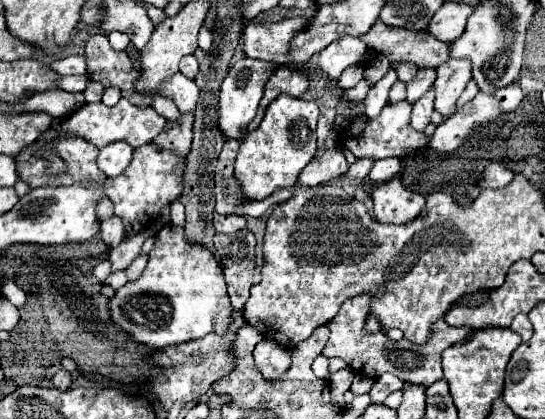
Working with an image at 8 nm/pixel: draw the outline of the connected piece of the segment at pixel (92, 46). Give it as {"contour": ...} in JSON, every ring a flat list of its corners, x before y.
{"contour":[[105,34,89,36,89,40,85,42,85,58,89,80,103,84,103,88,119,86,123,98,127,98,135,106,151,106,153,98,137,94,135,90,139,70,133,68,127,52,117,52,111,48]]}

